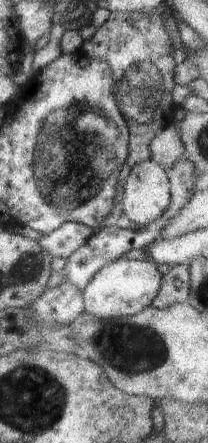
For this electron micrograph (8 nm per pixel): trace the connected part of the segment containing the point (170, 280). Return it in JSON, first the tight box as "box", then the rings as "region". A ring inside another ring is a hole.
{"box":[152,265,189,310],"region":[[[175,265],[161,277],[158,295],[152,300],[152,305],[159,310],[171,305],[189,301],[189,266]]]}

